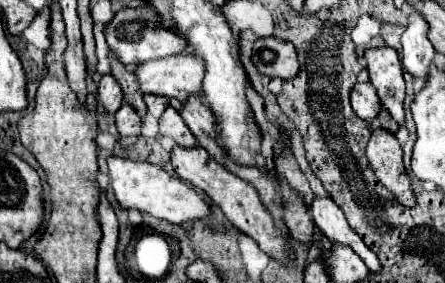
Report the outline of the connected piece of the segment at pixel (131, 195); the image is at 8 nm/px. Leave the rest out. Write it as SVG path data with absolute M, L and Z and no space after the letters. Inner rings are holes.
M112 156L112 158L108 158L108 168L110 168L108 174L112 178L114 194L116 194L122 208L138 208L140 212L152 214L156 218L162 218L162 220L168 220L174 224L202 220L212 214L210 206L196 194L194 188L186 186L180 178L170 176L160 166Z

